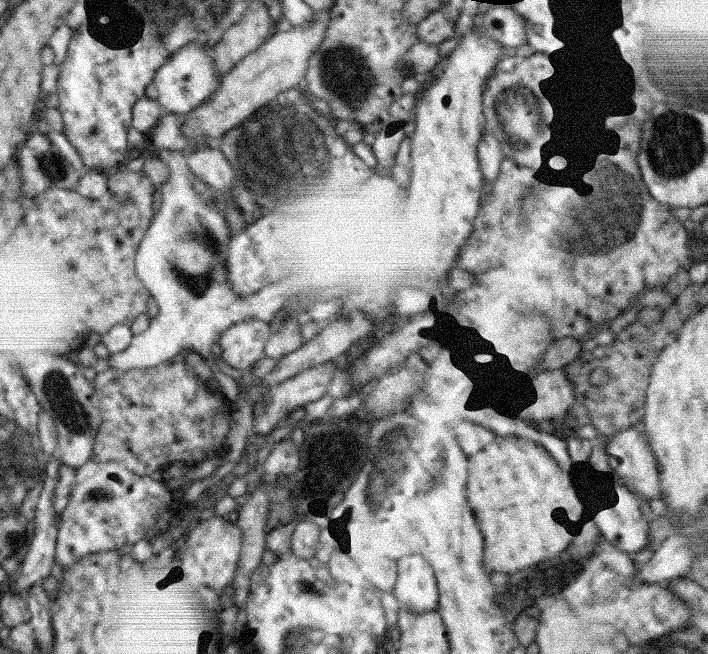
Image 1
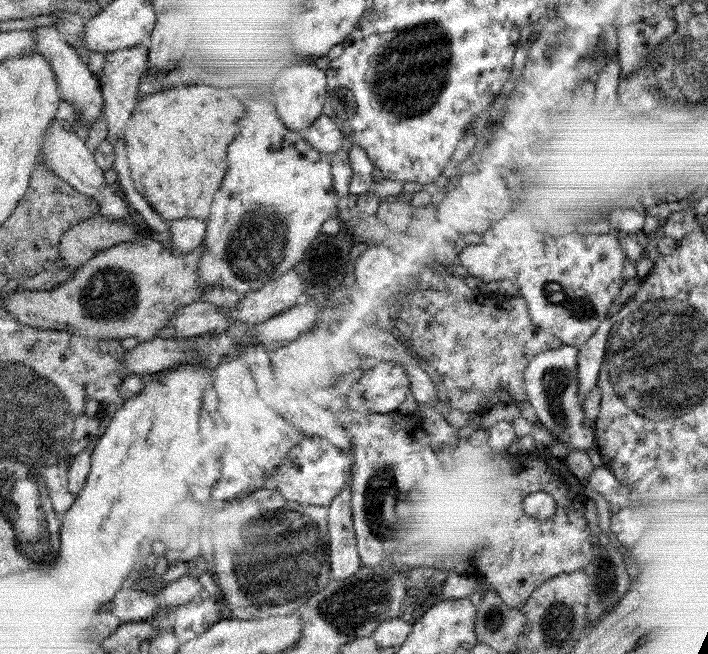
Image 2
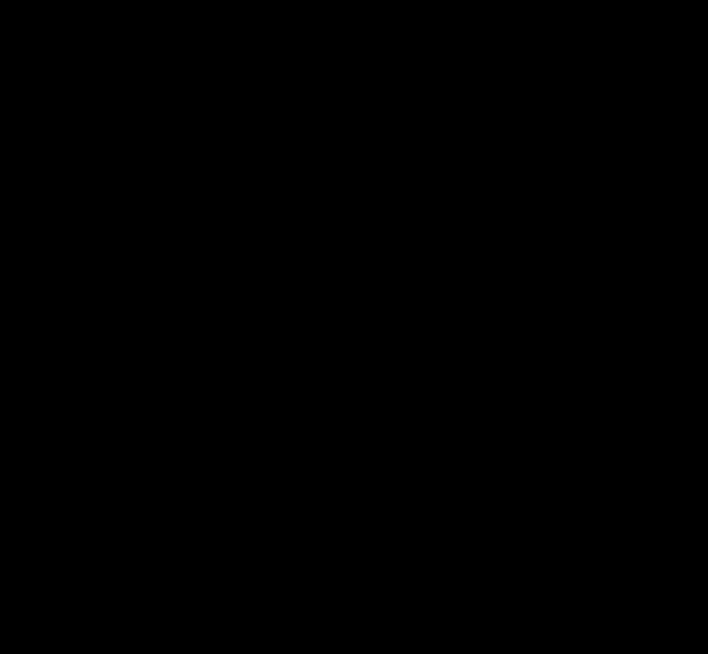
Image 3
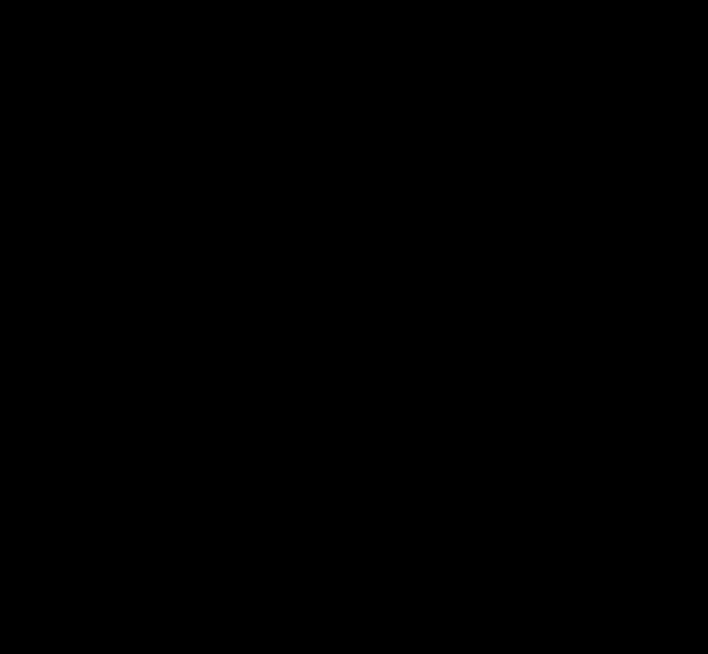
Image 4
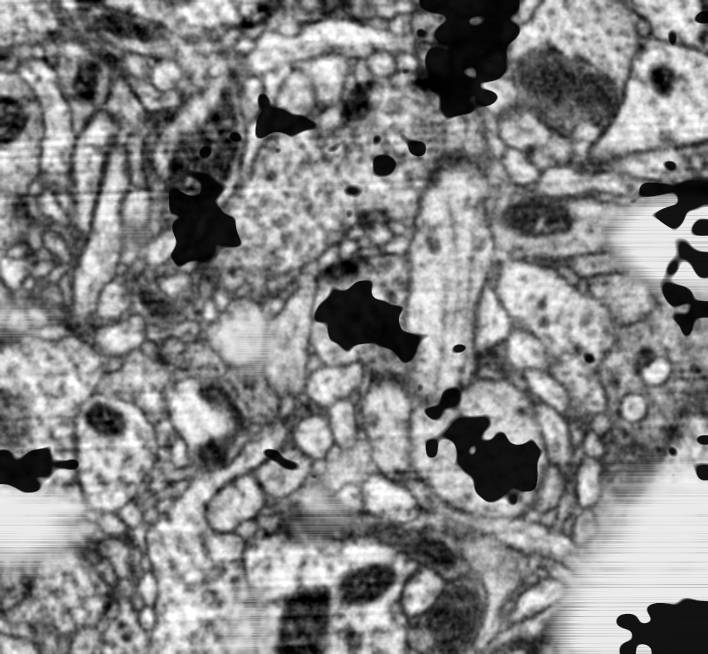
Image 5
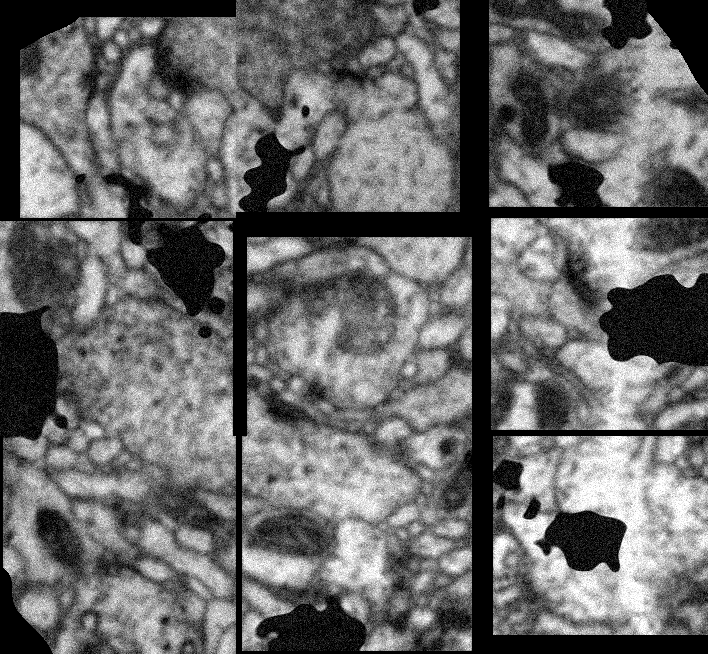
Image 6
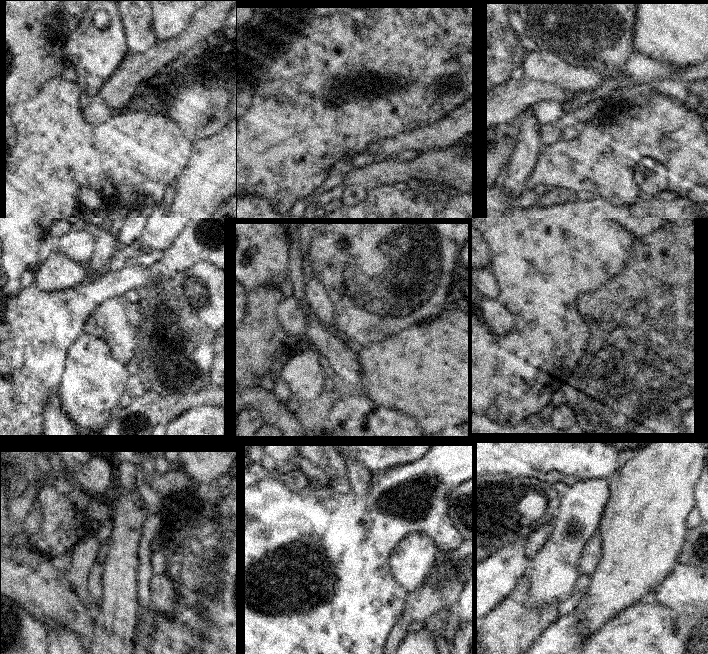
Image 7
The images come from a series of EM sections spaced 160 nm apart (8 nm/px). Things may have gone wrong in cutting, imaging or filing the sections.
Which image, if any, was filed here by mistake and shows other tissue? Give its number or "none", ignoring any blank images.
none

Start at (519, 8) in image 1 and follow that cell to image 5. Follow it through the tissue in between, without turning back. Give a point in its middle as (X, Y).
(677, 13)

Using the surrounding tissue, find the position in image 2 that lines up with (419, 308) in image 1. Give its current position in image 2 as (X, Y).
(190, 376)

